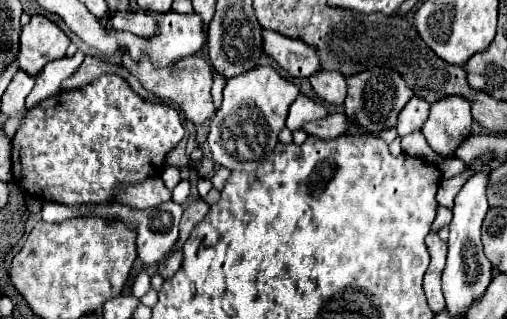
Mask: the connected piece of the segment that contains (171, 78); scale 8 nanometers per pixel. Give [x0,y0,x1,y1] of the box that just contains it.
[122,53,216,125]

